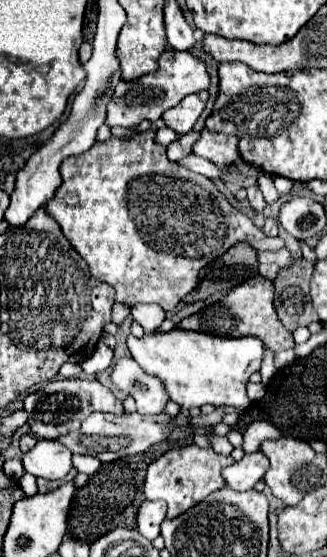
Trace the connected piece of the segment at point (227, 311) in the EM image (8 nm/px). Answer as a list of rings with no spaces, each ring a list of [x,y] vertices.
[[[253,276],[243,284],[235,286],[221,302],[215,306],[207,306],[205,310],[181,320],[179,328],[183,330],[199,330],[215,336],[257,336],[267,348],[273,352],[293,348],[293,334],[279,322],[273,308],[273,282],[263,276]]]

